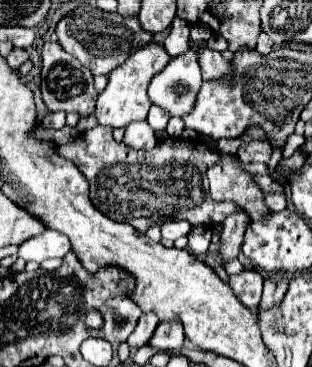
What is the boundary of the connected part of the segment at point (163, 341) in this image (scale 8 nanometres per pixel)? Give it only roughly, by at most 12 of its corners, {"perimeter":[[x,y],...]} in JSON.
{"perimeter":[[182,323],[156,327],[148,345],[172,351],[184,343]]}

